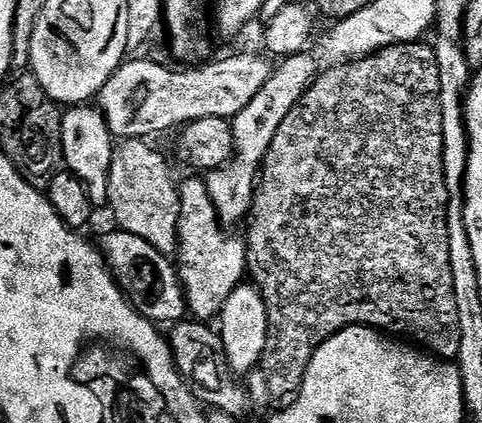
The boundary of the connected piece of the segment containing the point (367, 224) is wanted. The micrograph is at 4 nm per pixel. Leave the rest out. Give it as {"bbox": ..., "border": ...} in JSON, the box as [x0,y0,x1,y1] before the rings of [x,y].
{"bbox":[246,43,461,402],"border":[[[430,43],[394,44],[380,48],[372,56],[362,56],[346,64],[338,64],[323,72],[307,88],[307,92],[289,110],[281,130],[273,138],[261,175],[257,180],[255,200],[251,204],[249,223],[246,225],[247,271],[267,304],[268,340],[261,363],[272,401],[287,402],[298,393],[303,384],[309,362],[324,342],[346,328],[366,326],[378,328],[399,338],[410,338],[428,353],[454,361],[460,349],[461,327],[458,321],[457,299],[454,293],[453,269],[450,266],[447,203],[449,190],[445,186],[445,166],[441,146],[441,74],[437,74],[435,49]]]}

